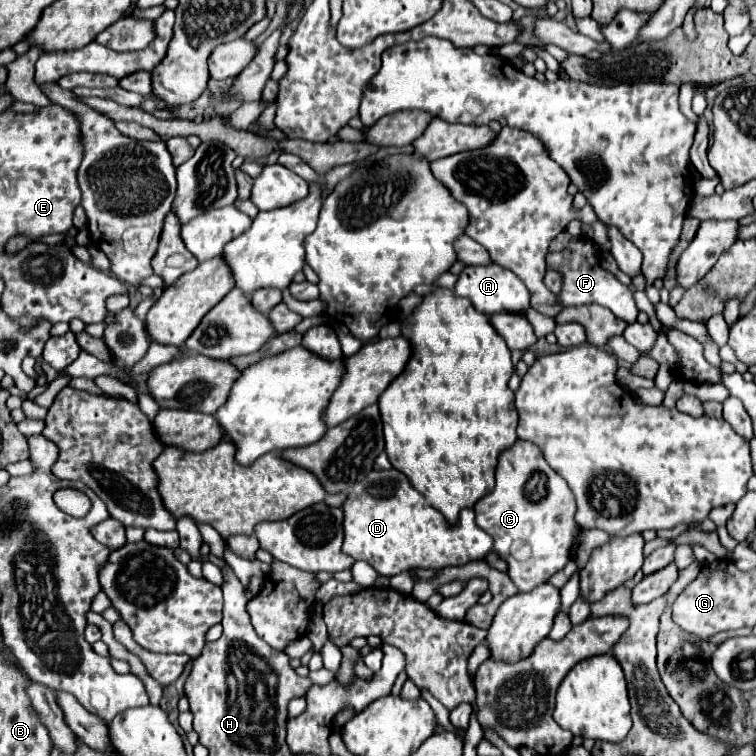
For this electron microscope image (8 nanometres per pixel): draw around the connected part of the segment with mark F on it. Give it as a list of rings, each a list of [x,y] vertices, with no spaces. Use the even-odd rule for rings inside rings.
[[[582,236],[572,238],[566,250],[556,252],[556,254],[548,254],[546,262],[548,262],[550,268],[562,272],[564,284],[562,284],[562,292],[558,294],[558,298],[562,298],[564,306],[600,304],[600,306],[610,308],[618,318],[622,318],[626,322],[636,322],[638,308],[636,308],[636,302],[632,298],[630,288],[624,286],[614,274],[600,268],[600,252],[596,250],[594,242],[590,242]]]

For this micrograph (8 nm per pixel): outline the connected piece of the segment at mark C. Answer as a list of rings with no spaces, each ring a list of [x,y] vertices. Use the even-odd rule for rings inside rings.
[[[518,440],[510,450],[500,456],[496,468],[496,486],[474,506],[474,512],[478,526],[494,540],[492,552],[496,552],[498,558],[508,564],[508,576],[520,592],[530,592],[530,588],[548,582],[552,574],[562,570],[572,560],[572,548],[582,532],[582,528],[574,520],[574,496],[570,494],[570,488],[566,486],[566,482],[562,482],[562,478],[558,478],[558,474],[554,474],[554,470],[542,458],[542,452],[536,446],[530,446],[530,442],[522,440]],[[524,546],[528,548],[526,554],[514,552],[514,548]]]

